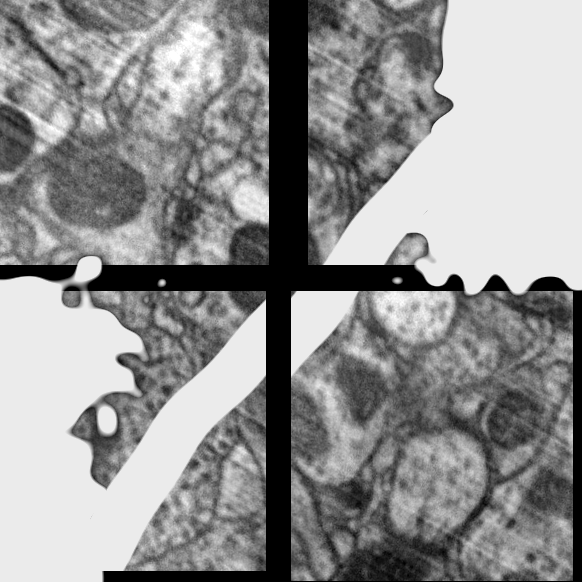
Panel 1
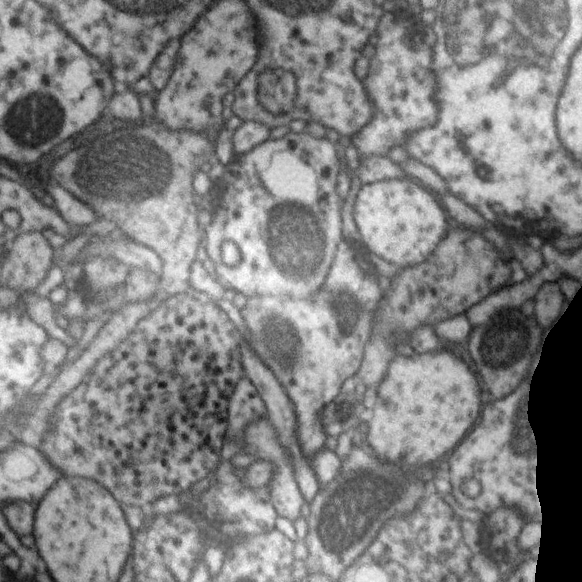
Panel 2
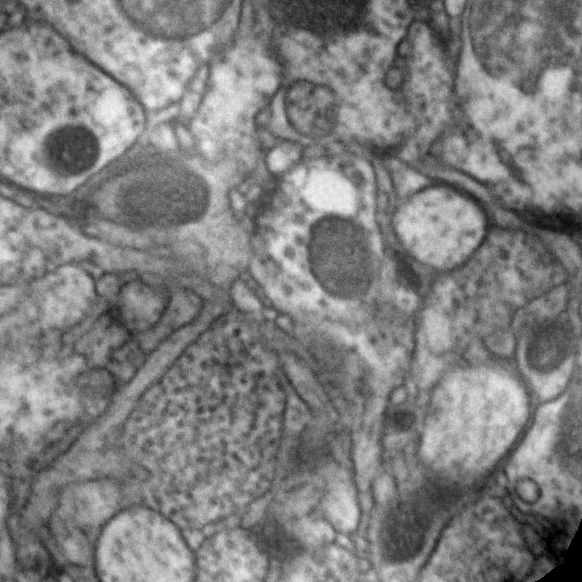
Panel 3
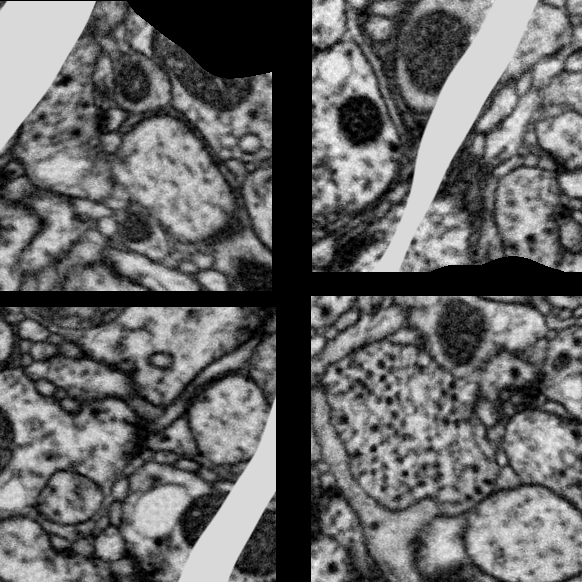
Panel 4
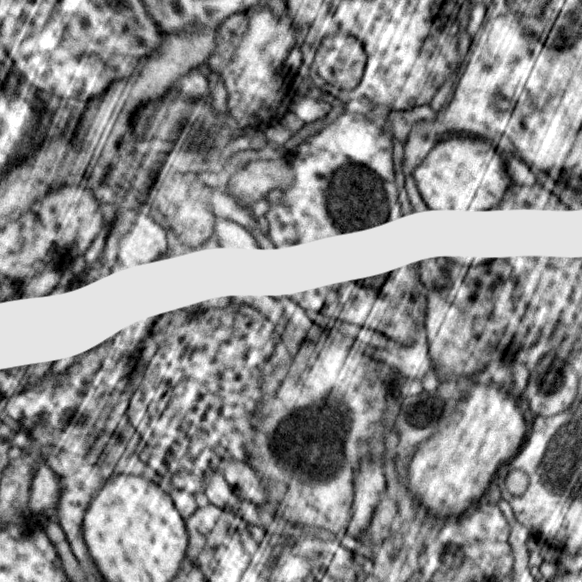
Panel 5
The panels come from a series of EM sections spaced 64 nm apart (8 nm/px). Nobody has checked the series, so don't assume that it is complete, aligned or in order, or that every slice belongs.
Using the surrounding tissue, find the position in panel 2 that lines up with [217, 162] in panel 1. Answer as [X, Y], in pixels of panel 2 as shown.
[248, 138]

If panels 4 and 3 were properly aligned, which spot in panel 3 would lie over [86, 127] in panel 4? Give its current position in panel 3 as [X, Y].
[487, 326]

